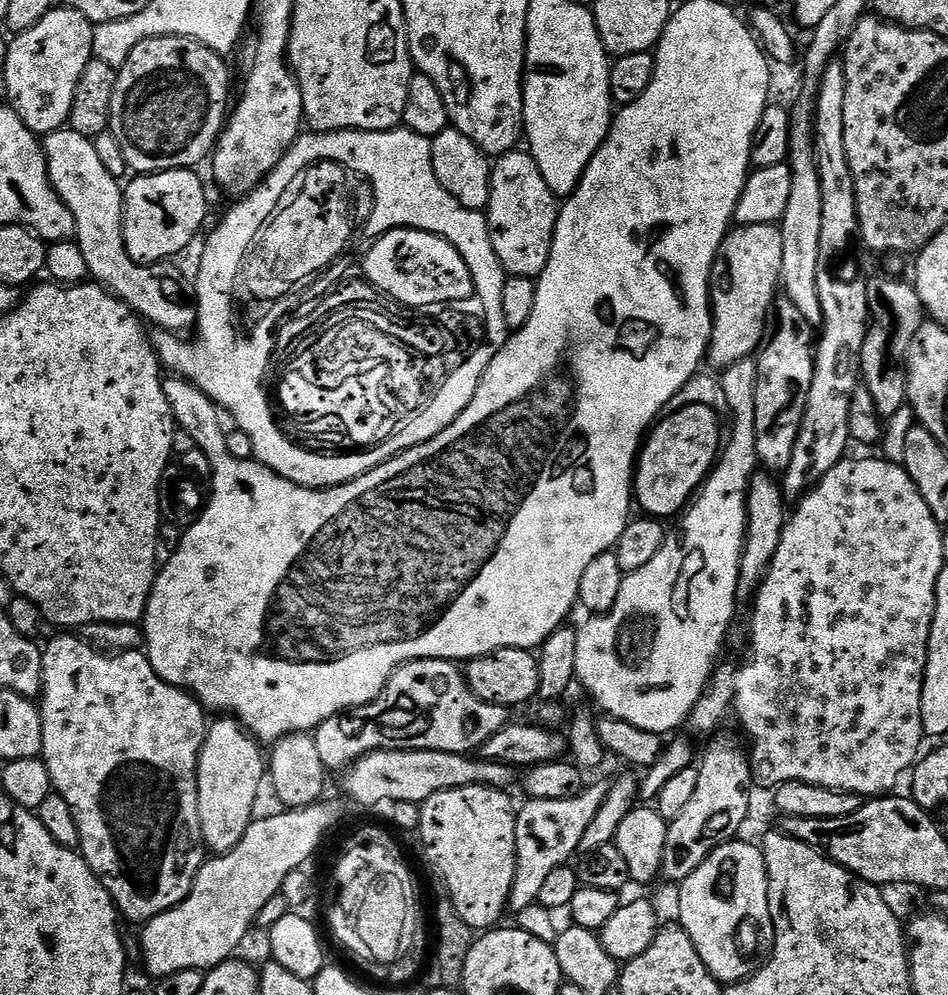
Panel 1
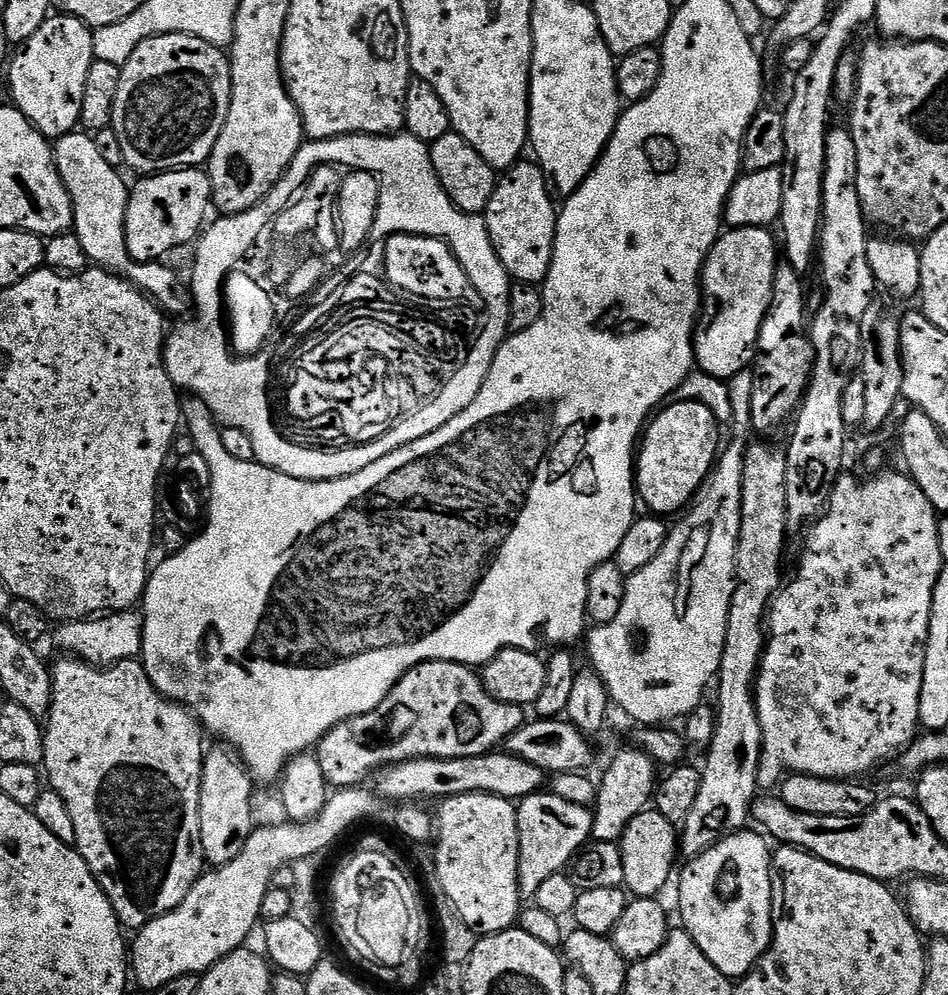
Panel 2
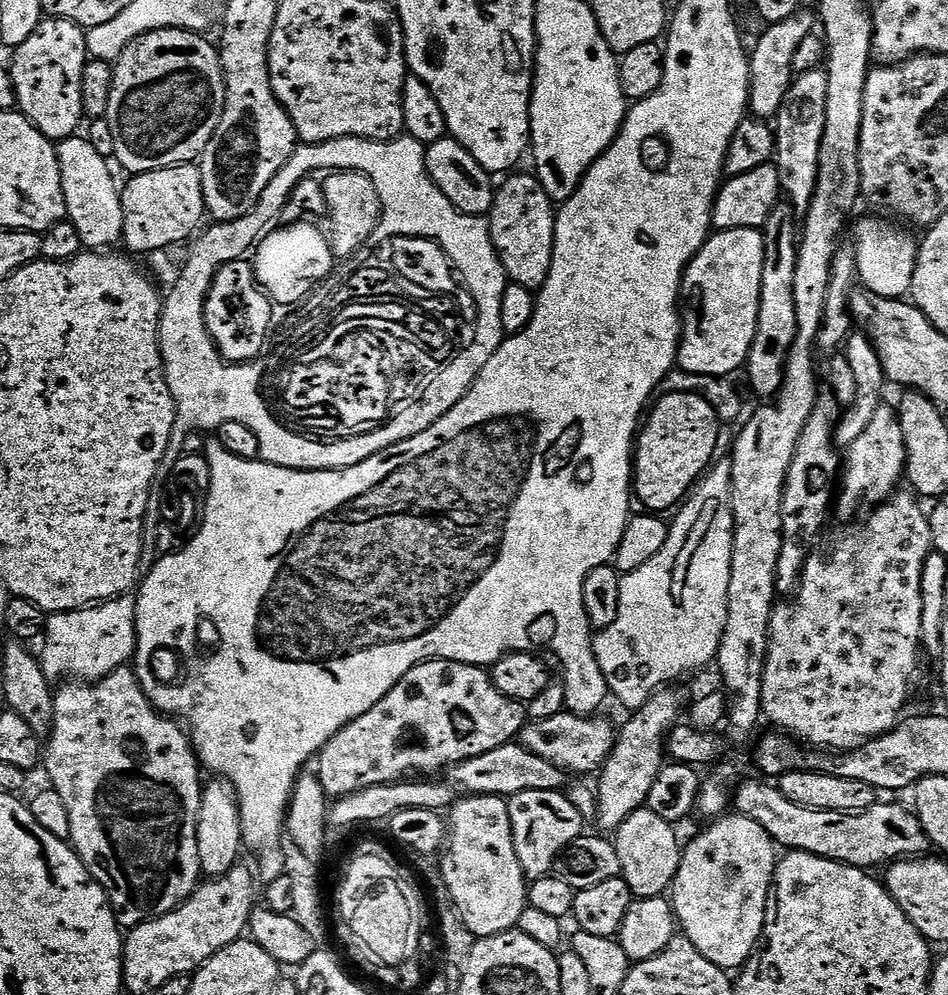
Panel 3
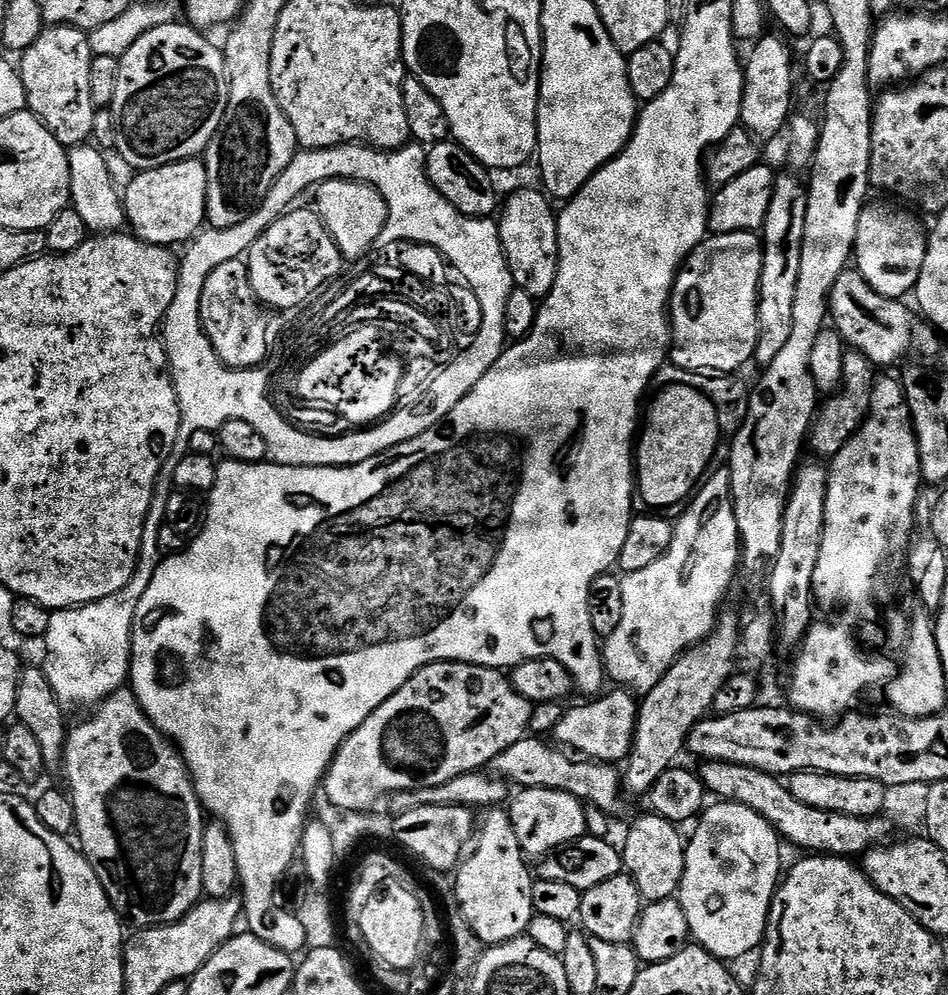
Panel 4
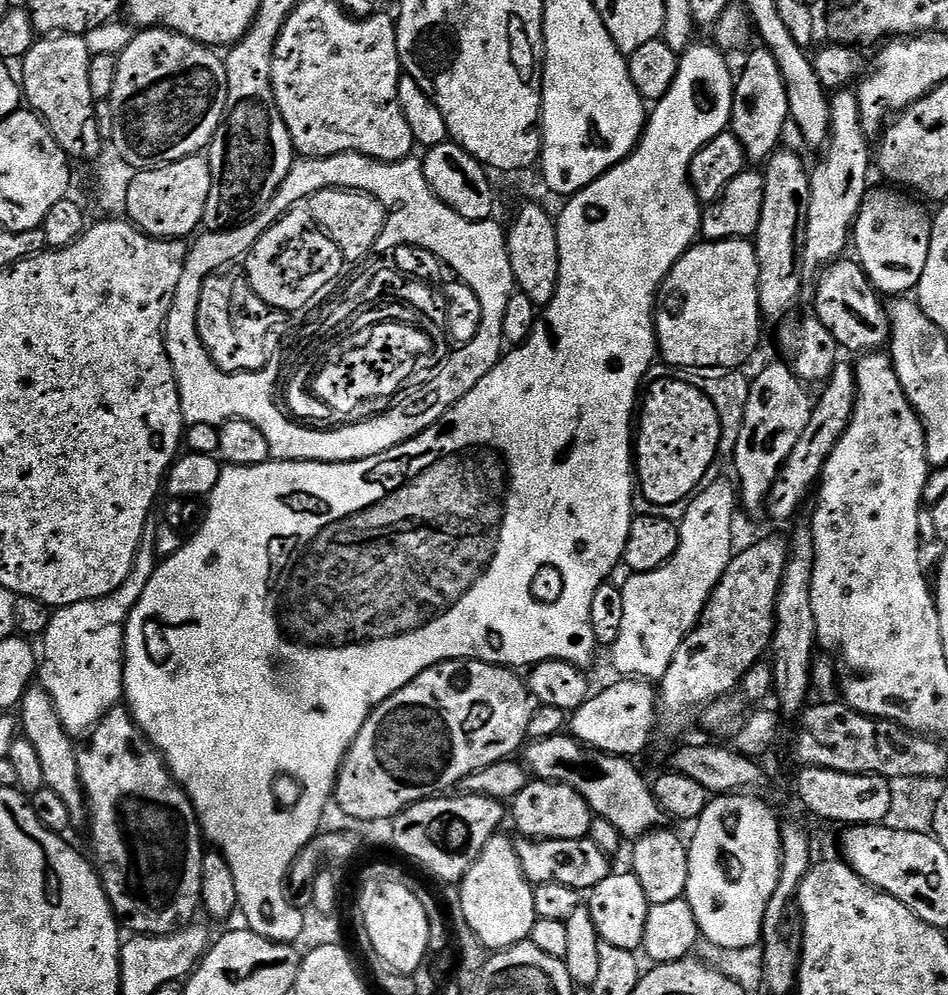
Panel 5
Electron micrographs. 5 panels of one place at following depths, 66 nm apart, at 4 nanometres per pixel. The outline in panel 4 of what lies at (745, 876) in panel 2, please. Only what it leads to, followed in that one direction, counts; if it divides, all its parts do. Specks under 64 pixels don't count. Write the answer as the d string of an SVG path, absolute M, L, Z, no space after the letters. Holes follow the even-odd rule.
M716 802L716 805L705 807L702 815L699 817L696 829L692 832L692 840L687 841L684 849L684 873L682 874L682 882L680 883L680 891L678 899L682 910L686 914L686 922L688 923L688 931L691 939L700 947L705 948L709 954L718 960L725 962L733 962L732 960L740 960L743 956L748 956L752 951L759 949L765 943L768 928L768 911L774 908L774 897L776 889L782 880L782 868L780 872L780 844L782 838L770 826L770 822L766 822L766 818L762 818L754 810L750 810L750 806L742 806L741 804L730 804L727 802Z

